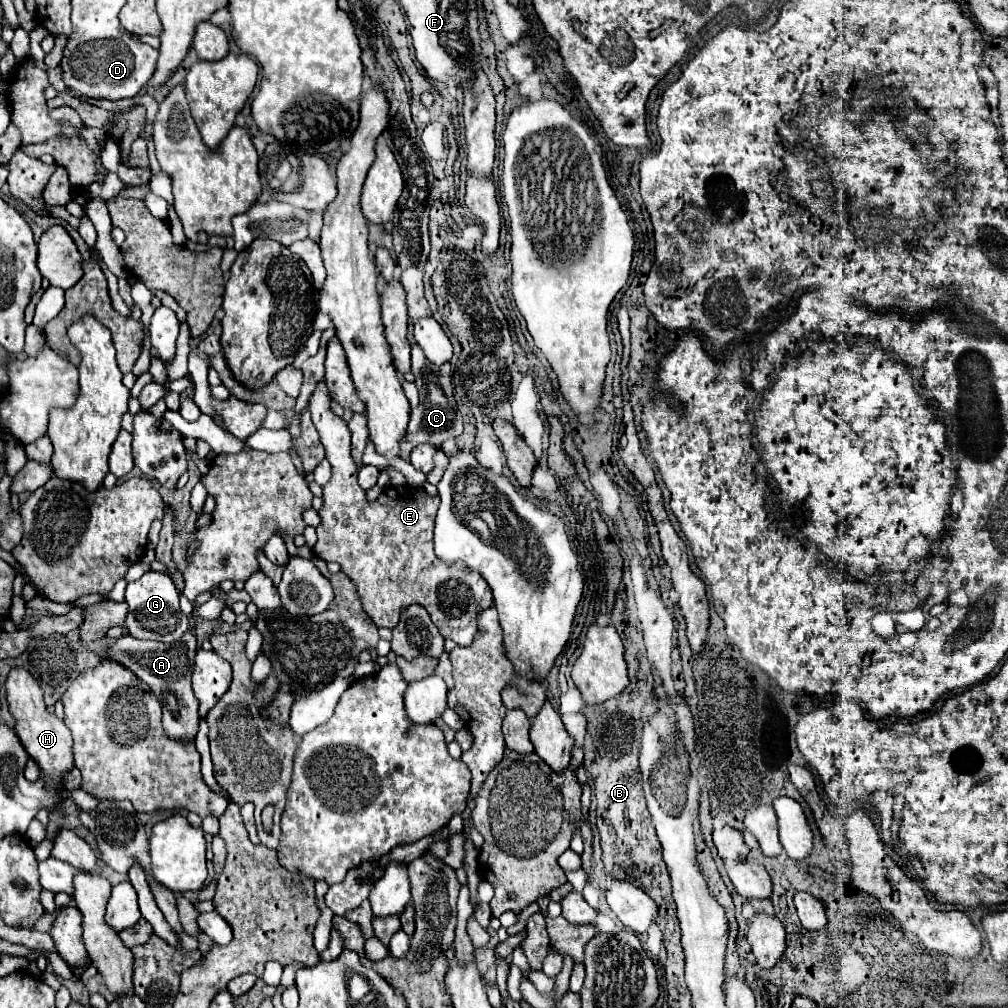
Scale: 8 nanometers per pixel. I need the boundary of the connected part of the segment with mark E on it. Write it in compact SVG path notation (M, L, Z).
M325 380L317 382L313 394L309 396L309 412L311 420L321 436L321 442L325 446L327 460L331 462L333 476L323 486L323 508L319 512L321 524L317 526L317 544L313 546L313 552L325 560L325 562L337 562L341 570L355 582L363 610L367 616L377 624L377 628L395 628L399 622L401 610L405 610L411 604L423 606L433 624L439 628L443 638L451 638L459 646L467 646L473 640L475 628L477 628L477 616L479 612L493 606L491 588L483 580L483 576L469 566L447 566L443 560L439 560L433 552L433 524L435 514L439 506L439 496L429 496L421 488L413 486L389 486L381 492L381 498L377 502L369 502L365 498L365 490L357 482L357 466L351 458L351 432L347 432L347 422L331 412L329 406L329 390Z

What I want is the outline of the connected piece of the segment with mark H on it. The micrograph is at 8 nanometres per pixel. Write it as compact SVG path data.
M11 668L5 680L5 696L7 696L9 712L15 720L15 732L21 744L25 746L27 754L39 764L41 772L45 774L43 776L45 784L53 790L63 790L63 784L59 778L61 774L73 768L73 750L71 750L73 740L71 740L69 728L63 724L63 720L59 720L53 712L45 708L43 690L25 668Z

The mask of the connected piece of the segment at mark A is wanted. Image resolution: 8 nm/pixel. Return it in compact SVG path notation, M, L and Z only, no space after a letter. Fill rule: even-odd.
M211 598L209 602L197 606L189 618L189 630L173 644L159 644L153 640L135 640L129 634L113 640L109 646L105 646L105 658L111 662L117 662L125 666L127 670L135 672L139 680L143 680L151 692L159 698L161 708L163 708L163 728L167 736L179 740L195 740L195 734L199 730L199 702L195 700L193 688L191 688L191 668L195 664L195 650L197 650L197 638L195 638L195 618L205 618L205 620L217 620L221 608L225 608L225 602L219 598Z

